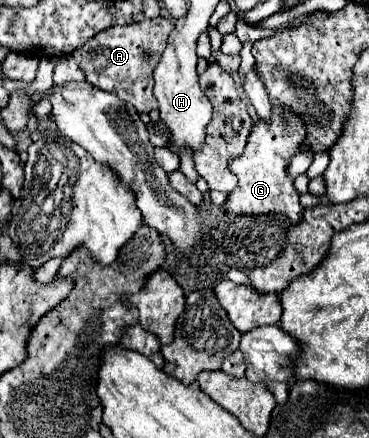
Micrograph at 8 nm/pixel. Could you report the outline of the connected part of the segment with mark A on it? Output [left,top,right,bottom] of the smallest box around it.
[71,16,173,114]

